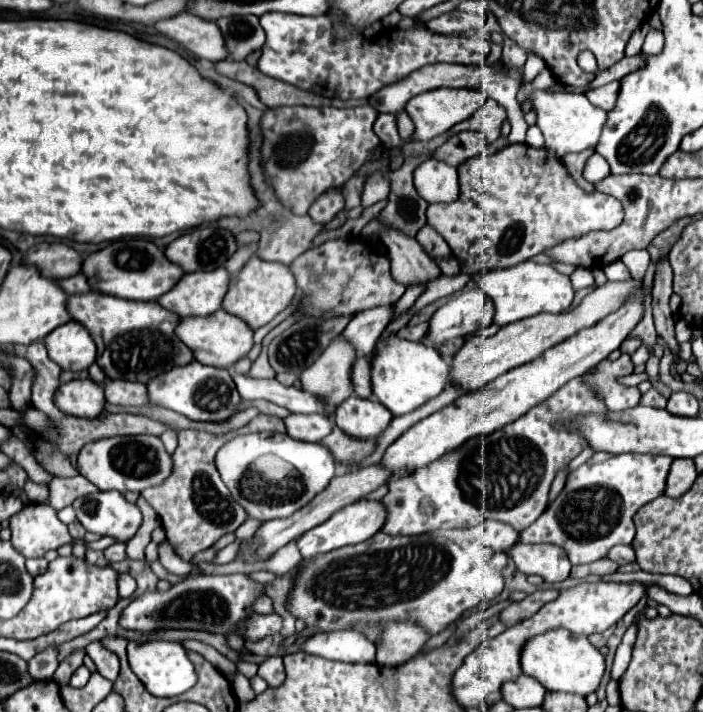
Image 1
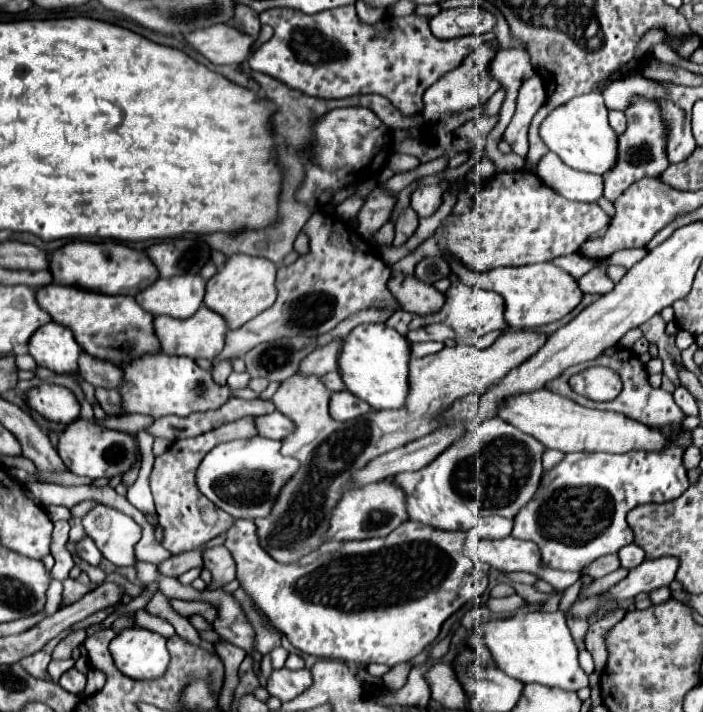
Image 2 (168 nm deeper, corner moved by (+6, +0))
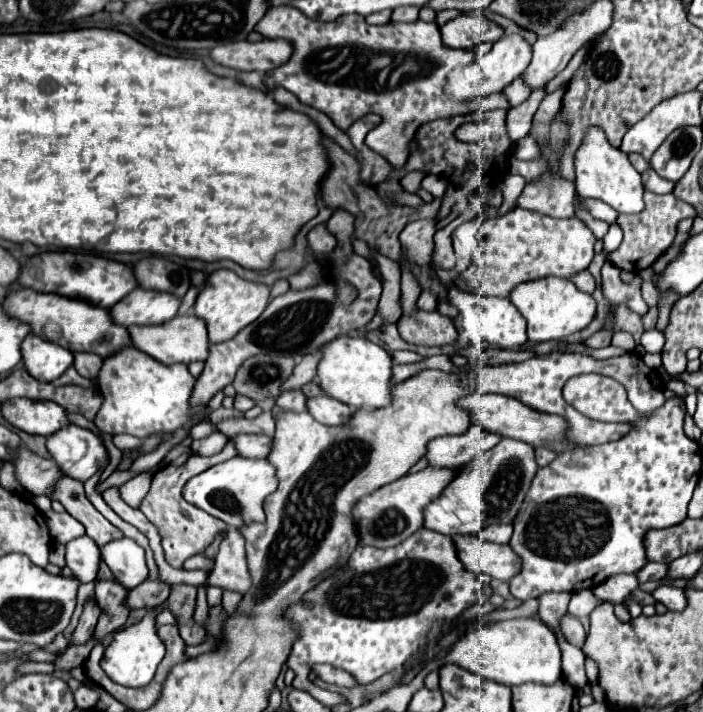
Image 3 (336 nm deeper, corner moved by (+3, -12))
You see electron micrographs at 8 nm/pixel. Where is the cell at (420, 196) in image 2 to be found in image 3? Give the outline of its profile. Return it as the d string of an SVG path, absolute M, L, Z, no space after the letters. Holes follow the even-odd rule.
M422 218L406 224L406 228L400 234L402 248L406 248L408 256L416 264L428 264L430 254L434 248L434 234L436 234L436 220Z

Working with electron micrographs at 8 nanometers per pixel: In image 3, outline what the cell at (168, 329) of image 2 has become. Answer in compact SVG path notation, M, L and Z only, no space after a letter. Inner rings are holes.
M174 316L174 320L158 326L132 326L130 328L134 346L156 358L162 364L190 364L204 362L210 356L210 340L206 332L206 324L198 316Z

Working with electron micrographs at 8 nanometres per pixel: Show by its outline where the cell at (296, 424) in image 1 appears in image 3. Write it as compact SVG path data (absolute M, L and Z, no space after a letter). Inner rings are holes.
M242 434L242 436L234 436L234 442L236 442L240 456L268 458L274 440L266 434Z

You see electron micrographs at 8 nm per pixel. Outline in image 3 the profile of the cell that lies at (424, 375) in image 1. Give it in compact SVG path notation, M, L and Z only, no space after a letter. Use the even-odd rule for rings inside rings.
M340 336L322 348L322 360L318 364L316 378L320 380L320 386L328 396L356 410L378 410L386 408L392 402L392 366L392 354L370 342L368 338Z

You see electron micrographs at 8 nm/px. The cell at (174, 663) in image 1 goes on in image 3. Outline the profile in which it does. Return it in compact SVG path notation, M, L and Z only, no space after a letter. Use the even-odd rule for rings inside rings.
M156 606L156 608L148 610L146 616L138 624L114 634L114 640L106 648L104 658L102 658L102 668L110 680L114 680L116 684L128 686L128 688L144 688L146 684L150 684L158 664L162 662L162 658L166 654L166 648L156 632L156 616L160 612L162 612L162 606Z

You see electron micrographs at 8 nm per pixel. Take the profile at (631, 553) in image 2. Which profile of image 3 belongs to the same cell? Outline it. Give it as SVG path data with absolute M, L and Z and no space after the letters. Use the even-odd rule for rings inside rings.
M648 562L646 566L642 566L636 572L638 582L648 582L648 580L662 580L666 574L666 564L658 564L658 562Z

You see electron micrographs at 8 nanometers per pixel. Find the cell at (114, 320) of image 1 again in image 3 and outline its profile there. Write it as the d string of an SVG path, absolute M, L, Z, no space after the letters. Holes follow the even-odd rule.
M20 288L2 302L2 308L10 316L18 316L18 320L30 324L36 336L56 342L70 352L94 352L100 358L108 358L124 348L134 346L130 340L130 330L126 326L116 324L106 308L98 308L84 300L34 292L32 288Z

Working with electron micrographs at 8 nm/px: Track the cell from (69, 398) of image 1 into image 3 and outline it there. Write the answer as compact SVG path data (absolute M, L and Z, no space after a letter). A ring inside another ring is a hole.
M14 398L2 404L4 418L28 434L52 436L60 428L68 426L68 412L54 402L36 402Z

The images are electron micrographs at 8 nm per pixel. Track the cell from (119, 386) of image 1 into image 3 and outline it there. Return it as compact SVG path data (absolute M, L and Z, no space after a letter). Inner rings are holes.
M78 352L74 354L74 368L78 370L80 376L94 380L102 368L102 358L96 354L88 354L88 352Z

